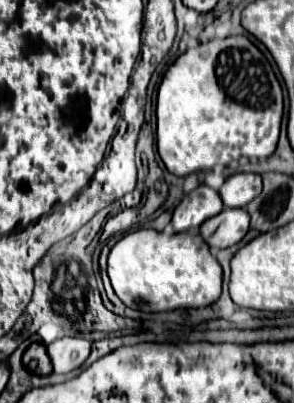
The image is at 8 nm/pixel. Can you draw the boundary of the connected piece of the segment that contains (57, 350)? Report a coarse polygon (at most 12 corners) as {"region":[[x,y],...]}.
{"region":[[60,338],[48,346],[56,374],[68,374],[90,356],[84,338]]}

